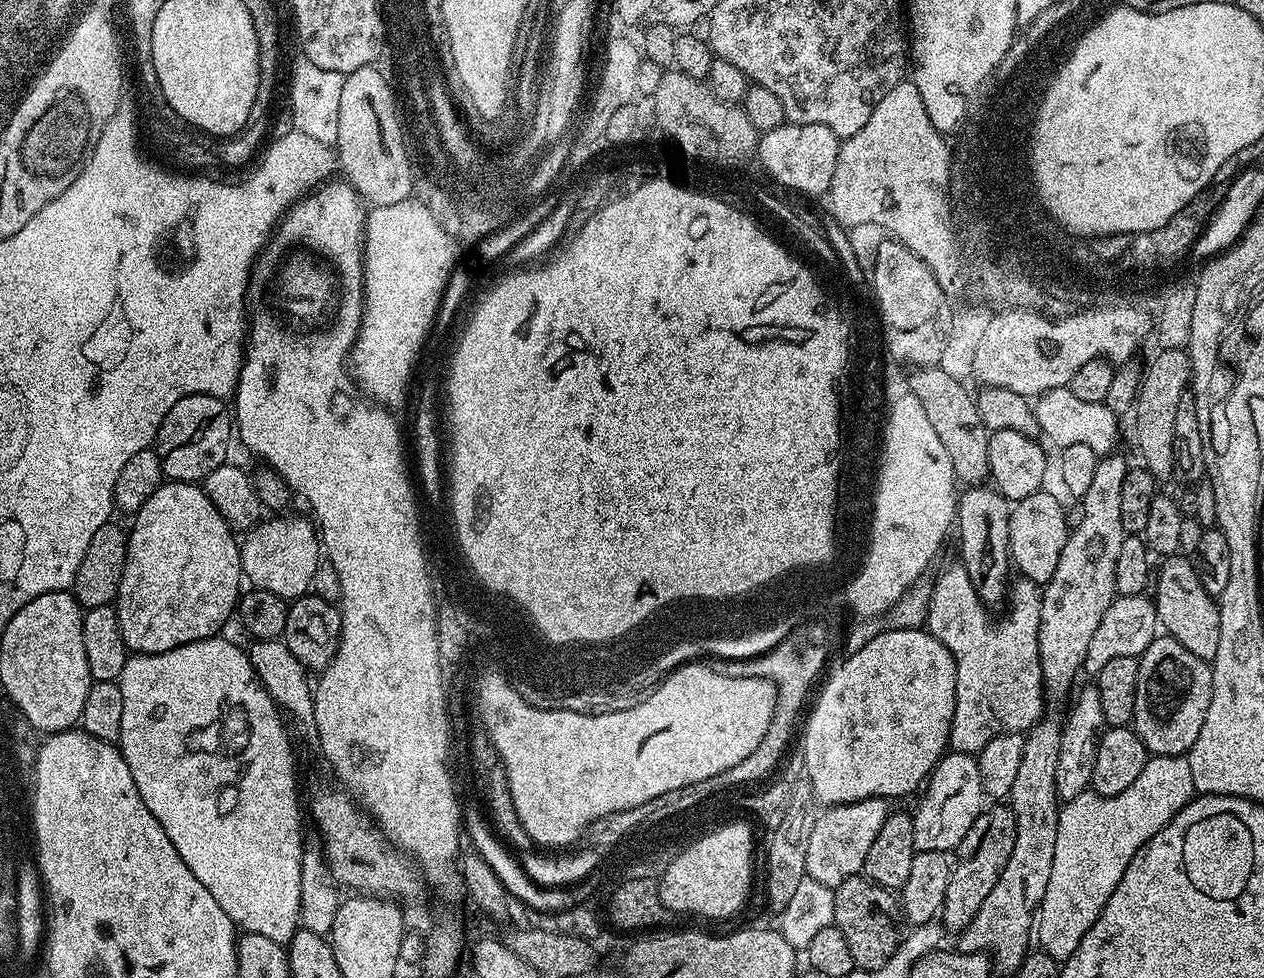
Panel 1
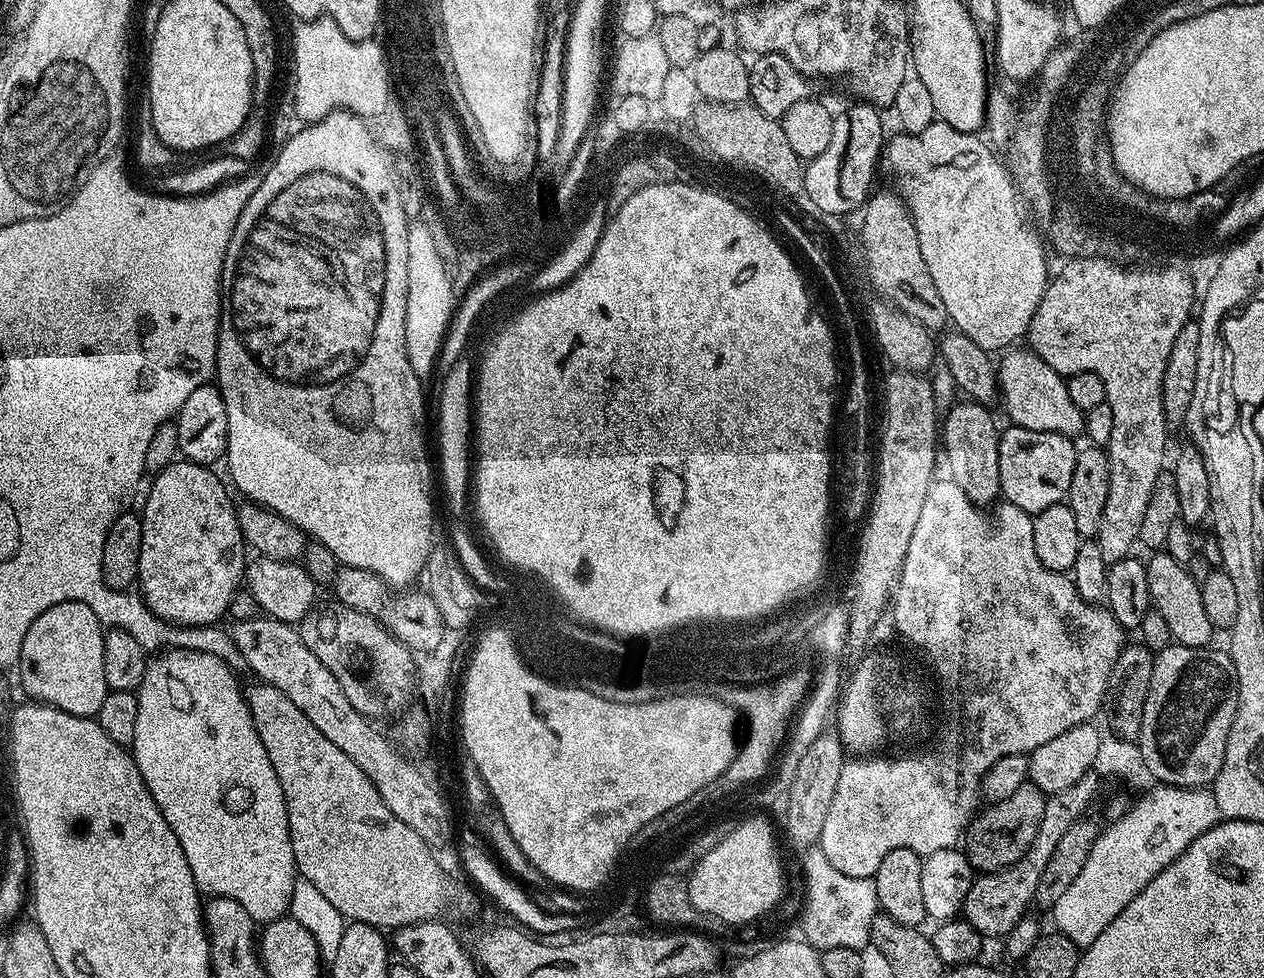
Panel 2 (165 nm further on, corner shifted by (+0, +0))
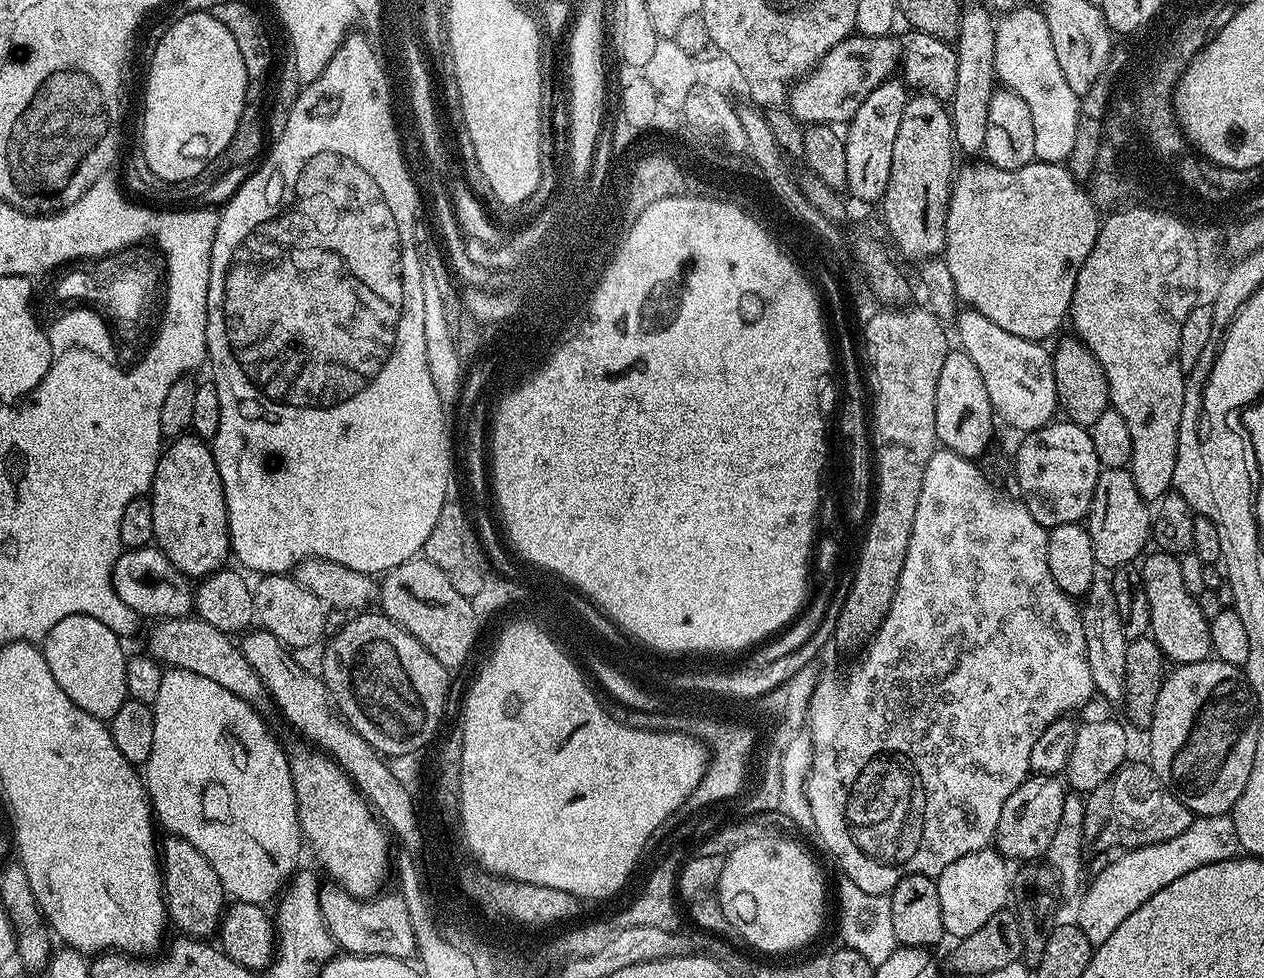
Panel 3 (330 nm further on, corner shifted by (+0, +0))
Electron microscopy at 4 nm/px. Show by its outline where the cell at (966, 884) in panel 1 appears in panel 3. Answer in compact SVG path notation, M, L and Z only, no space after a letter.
M1043 774L1029 775L1028 779L1017 786L1014 794L1006 798L1006 806L1002 806L1002 818L998 818L994 837L996 851L1009 862L1039 861L1047 853L1058 831L1065 793L1066 784L1063 779Z

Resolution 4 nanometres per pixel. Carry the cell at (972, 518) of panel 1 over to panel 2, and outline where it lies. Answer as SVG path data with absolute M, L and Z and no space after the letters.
M975 402L953 403L942 416L942 460L948 463L947 475L966 494L971 504L988 506L1000 496L998 474L998 427L987 407Z

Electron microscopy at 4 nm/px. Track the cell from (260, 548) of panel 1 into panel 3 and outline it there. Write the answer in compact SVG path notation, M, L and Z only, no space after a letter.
M264 574L257 580L260 581L255 581L252 597L259 627L274 634L274 638L278 638L281 644L292 650L308 648L316 643L319 645L325 635L326 606L323 602L288 574Z

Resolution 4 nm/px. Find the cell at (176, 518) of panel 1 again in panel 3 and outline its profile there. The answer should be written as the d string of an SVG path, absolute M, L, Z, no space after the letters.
M195 434L175 437L163 449L150 489L154 544L184 576L203 578L219 572L230 556L228 511L222 478L209 441Z

